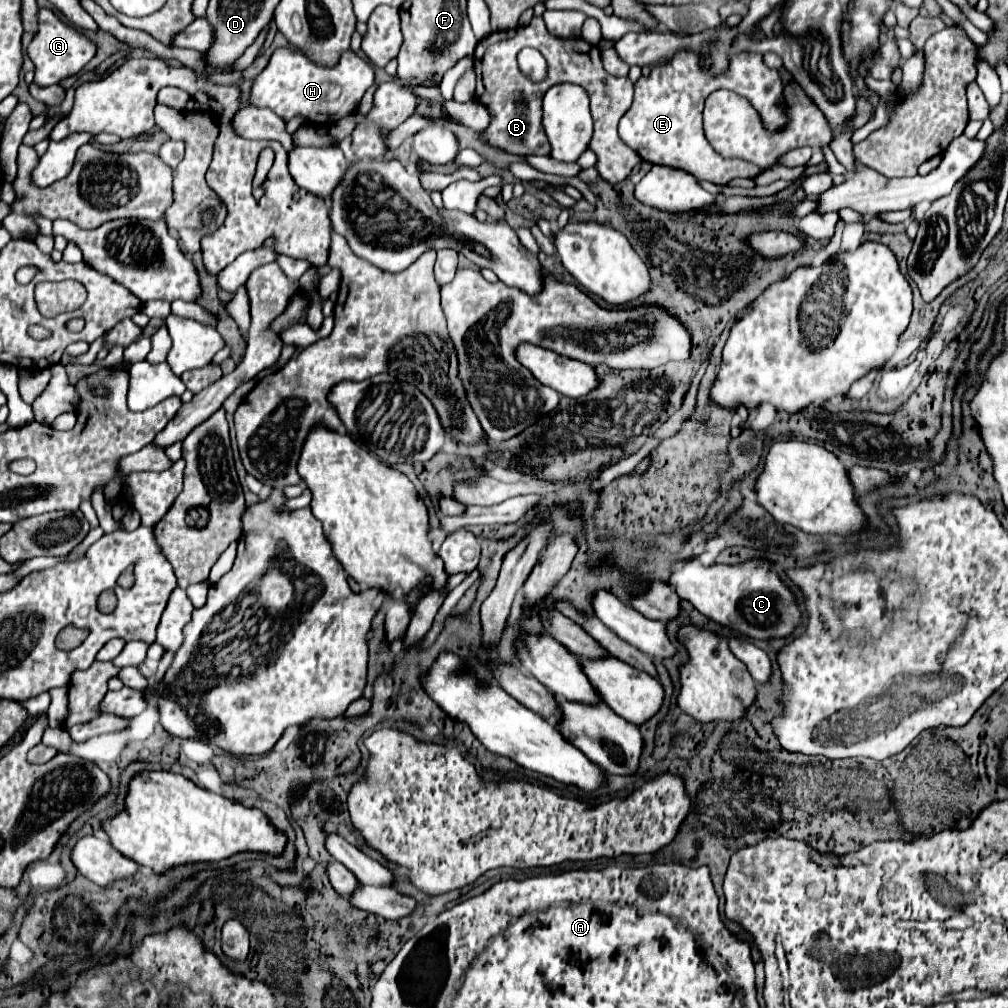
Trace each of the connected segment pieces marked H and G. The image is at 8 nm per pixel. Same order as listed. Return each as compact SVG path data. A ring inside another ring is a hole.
M277 48L273 52L267 68L253 82L253 88L251 88L251 104L273 110L285 122L291 120L295 114L301 114L311 124L333 124L339 118L343 118L347 114L353 114L357 110L357 106L359 106L365 90L371 84L373 84L373 66L371 66L371 62L367 58L363 58L361 54L355 54L353 50L345 50L339 56L339 62L335 66L315 66L315 62L311 62L299 50L293 50L293 48Z
M51 8L39 10L39 32L27 48L27 56L35 64L35 84L39 86L59 84L61 80L77 74L95 56L95 52L97 52L97 46L79 30L59 20Z

